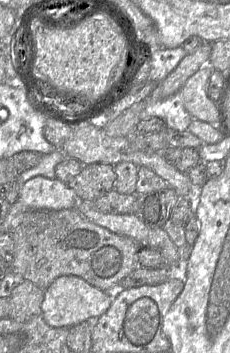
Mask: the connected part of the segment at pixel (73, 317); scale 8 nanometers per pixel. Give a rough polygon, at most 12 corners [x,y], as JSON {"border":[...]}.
{"border":[[76,276],[44,290],[41,316],[54,328],[99,318],[111,292]]}

